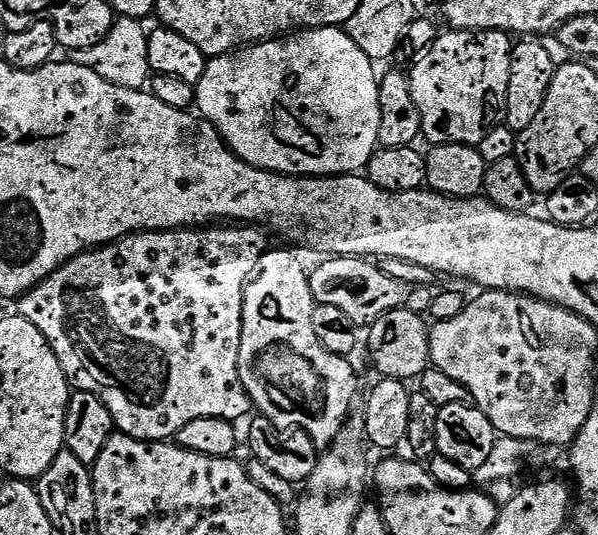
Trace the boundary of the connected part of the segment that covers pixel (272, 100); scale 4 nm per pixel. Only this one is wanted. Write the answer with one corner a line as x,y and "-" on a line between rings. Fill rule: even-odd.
326,25
320,29
301,29
292,32
290,35
280,35
270,41
261,41
254,45
248,45
242,49
236,49
233,53
222,53
219,57
212,57
207,62
205,67
205,75
201,75
198,85
195,86
195,105
197,106
198,116
202,117
204,121
220,133
223,137
223,142
233,150
239,158
243,161
248,161
253,167
258,169
267,169
271,173
281,173
293,177
333,177
336,175
355,175
360,171
366,170
369,159
375,153
376,149
380,148
379,132
381,131
381,103
379,102
379,83
380,78
375,77
375,69
377,69
376,62
369,59
369,55
365,55
365,51
361,51
361,47
357,47
357,43
353,43
353,39
349,36
346,28
336,27
333,25

